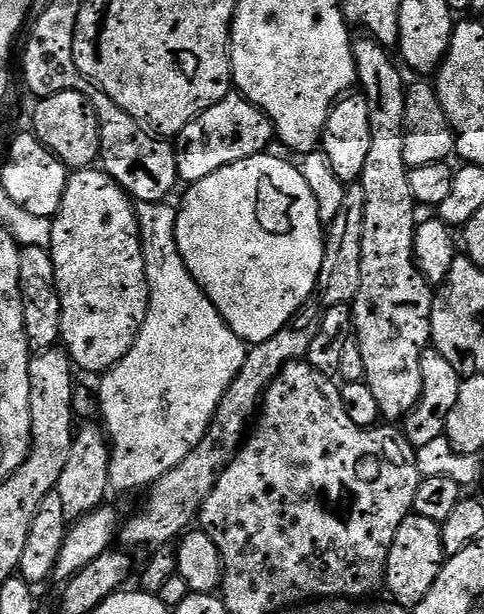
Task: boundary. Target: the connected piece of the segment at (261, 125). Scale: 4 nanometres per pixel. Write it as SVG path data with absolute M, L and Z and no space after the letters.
M232 91L221 103L201 111L201 115L197 115L197 119L190 121L174 138L180 182L200 181L213 175L213 171L221 171L221 167L229 167L229 163L241 163L241 159L268 152L272 148L271 141L273 145L275 140L275 128L269 115L249 103L242 93Z

